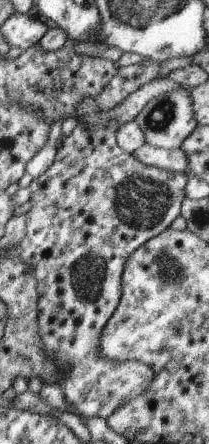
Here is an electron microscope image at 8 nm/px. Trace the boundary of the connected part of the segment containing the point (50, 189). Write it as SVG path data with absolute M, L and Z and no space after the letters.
M109 120L105 126L93 126L93 128L81 128L81 126L76 125L68 136L62 138L62 143L57 147L55 160L51 162L51 166L43 174L34 178L28 185L32 195L31 208L29 208L25 216L27 218L25 223L25 236L23 236L23 240L17 245L17 256L25 262L26 266L31 266L31 272L35 274L38 310L37 322L39 338L41 338L41 348L43 348L43 352L51 360L57 362L57 370L61 370L58 387L63 392L63 396L65 396L65 402L71 406L69 410L78 417L83 416L83 418L89 418L91 416L91 418L106 419L112 414L115 408L123 406L125 402L133 400L141 392L145 392L147 386L149 386L149 382L151 382L151 378L153 378L153 372L142 362L128 360L117 363L116 361L101 358L99 356L97 342L99 342L99 332L101 332L105 322L109 320L109 317L113 314L113 310L119 302L121 290L120 277L122 276L122 268L125 260L127 260L129 254L138 246L141 246L146 240L163 232L180 215L180 204L185 197L184 188L188 180L187 173L169 172L169 170L141 164L133 153L127 153L121 150L115 140L115 132L118 127L118 124L115 124L112 120Z

